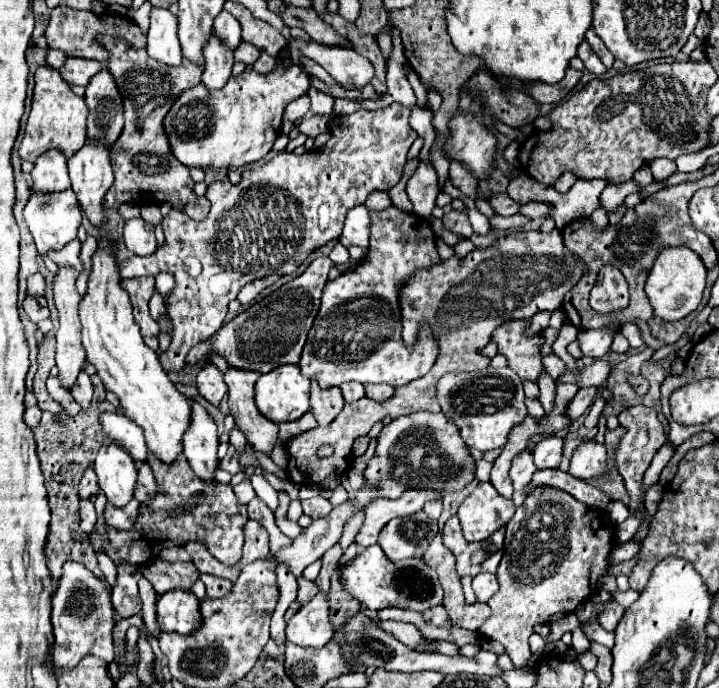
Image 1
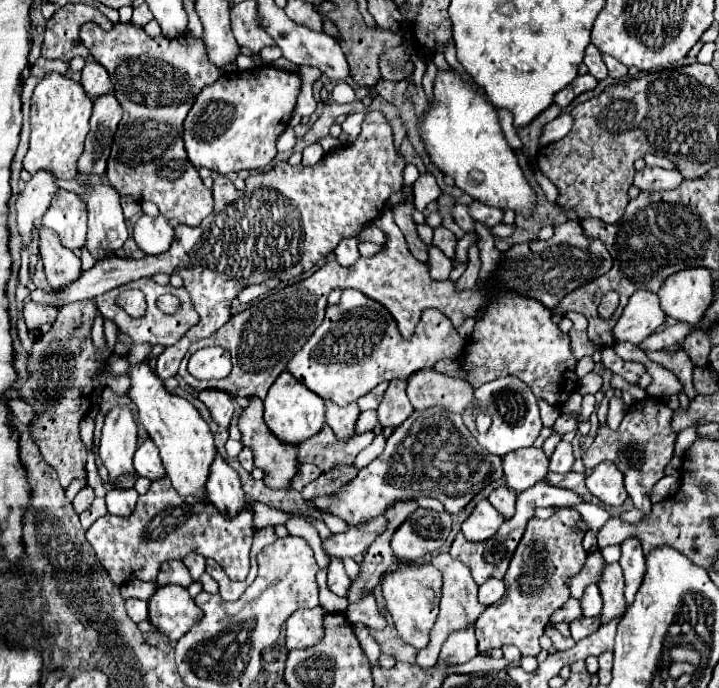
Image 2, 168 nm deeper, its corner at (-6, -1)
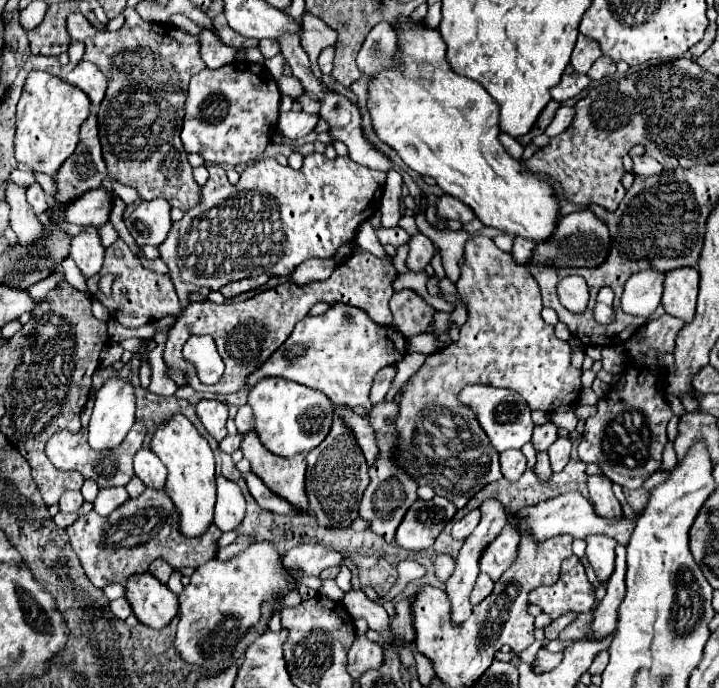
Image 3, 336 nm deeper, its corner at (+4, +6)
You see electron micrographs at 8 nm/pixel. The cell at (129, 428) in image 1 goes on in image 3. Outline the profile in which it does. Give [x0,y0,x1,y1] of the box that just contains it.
[133,447,167,489]

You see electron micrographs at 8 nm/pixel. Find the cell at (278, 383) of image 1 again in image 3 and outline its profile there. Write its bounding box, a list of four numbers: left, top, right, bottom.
[247,377,333,457]

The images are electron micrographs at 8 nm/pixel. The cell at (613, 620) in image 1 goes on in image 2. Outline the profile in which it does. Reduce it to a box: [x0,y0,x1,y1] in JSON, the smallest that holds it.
[597,562,625,624]

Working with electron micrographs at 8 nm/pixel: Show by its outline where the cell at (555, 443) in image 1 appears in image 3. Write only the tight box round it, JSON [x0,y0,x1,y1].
[547,439,571,471]

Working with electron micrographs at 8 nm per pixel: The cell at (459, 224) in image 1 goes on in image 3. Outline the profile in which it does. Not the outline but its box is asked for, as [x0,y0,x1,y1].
[407,231,433,271]

